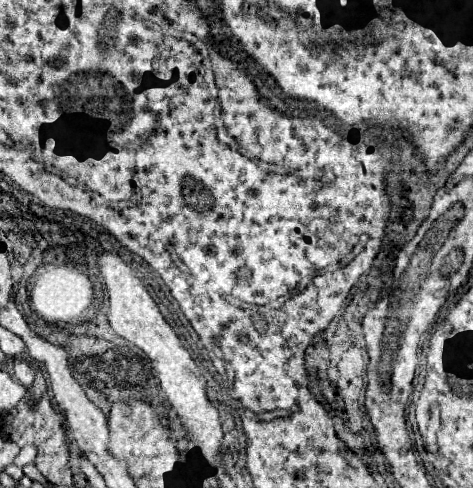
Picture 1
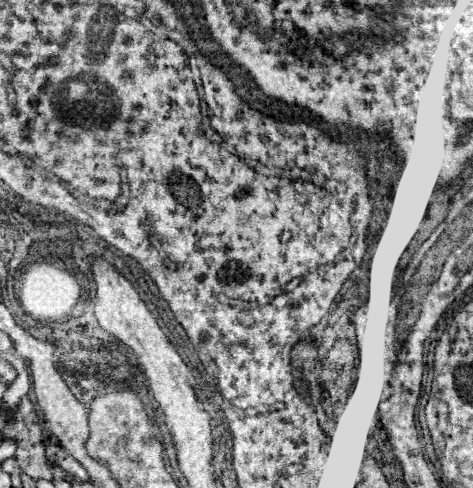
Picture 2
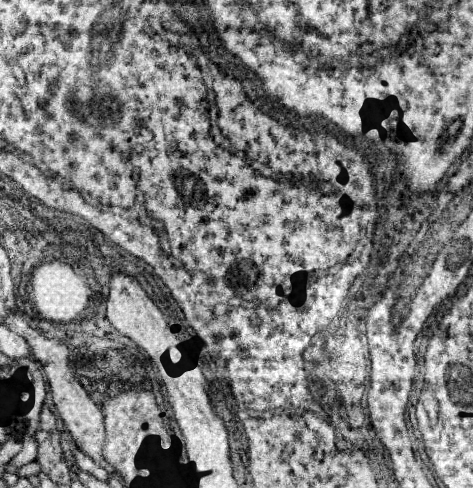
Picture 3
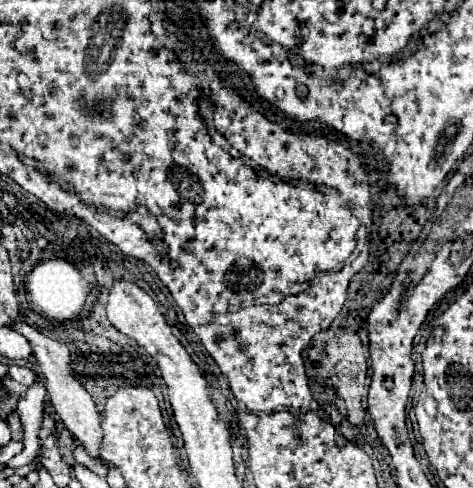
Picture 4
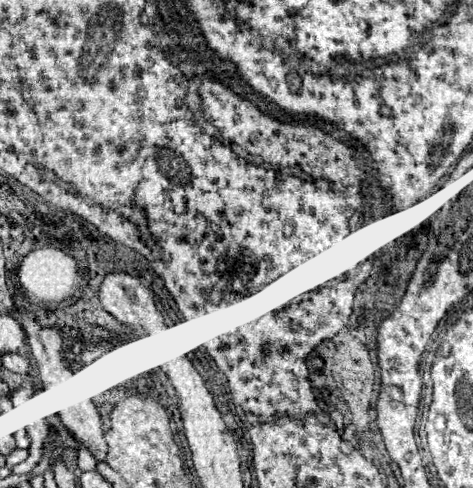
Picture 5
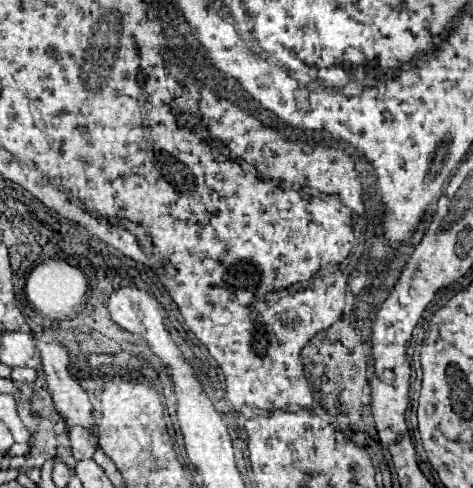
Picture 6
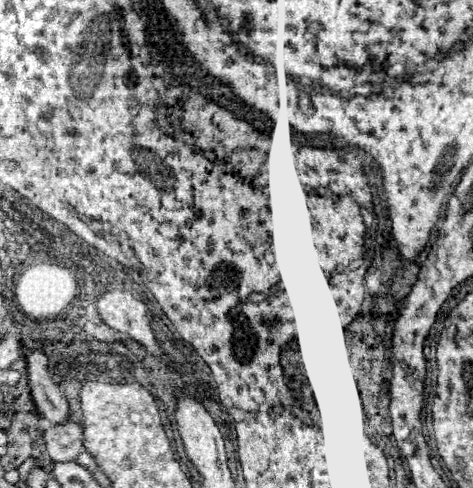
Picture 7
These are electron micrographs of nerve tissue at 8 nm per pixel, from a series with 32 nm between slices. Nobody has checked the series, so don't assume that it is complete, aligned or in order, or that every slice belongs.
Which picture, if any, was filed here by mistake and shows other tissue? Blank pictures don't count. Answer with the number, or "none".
none

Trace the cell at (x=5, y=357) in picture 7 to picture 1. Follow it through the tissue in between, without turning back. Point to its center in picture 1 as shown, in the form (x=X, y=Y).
(x=9, y=343)

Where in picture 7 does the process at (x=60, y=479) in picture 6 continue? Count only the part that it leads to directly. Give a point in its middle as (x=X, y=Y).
(x=37, y=481)

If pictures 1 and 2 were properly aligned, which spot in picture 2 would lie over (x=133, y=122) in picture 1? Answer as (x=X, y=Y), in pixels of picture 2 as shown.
(x=123, y=120)

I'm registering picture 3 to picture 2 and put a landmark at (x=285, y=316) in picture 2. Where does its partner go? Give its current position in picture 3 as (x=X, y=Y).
(x=296, y=318)

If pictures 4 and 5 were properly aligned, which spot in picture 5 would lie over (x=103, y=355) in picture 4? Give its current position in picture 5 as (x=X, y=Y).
(x=95, y=343)

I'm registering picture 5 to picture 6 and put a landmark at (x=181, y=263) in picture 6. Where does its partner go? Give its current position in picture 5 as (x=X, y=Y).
(x=174, y=251)

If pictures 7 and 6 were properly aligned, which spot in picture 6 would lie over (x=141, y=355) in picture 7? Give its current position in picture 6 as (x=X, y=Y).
(x=152, y=354)

